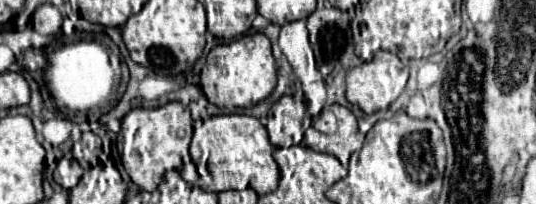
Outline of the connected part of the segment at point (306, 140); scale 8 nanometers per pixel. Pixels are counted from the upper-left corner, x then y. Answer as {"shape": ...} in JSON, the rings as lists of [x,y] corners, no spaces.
{"shape":[[[332,105],[330,111],[338,119],[338,131],[336,133],[320,133],[311,126],[305,133],[301,145],[306,145],[318,153],[330,153],[334,155],[344,167],[348,167],[348,159],[354,151],[360,151],[364,137],[360,137],[356,117],[350,109],[342,105]]]}

